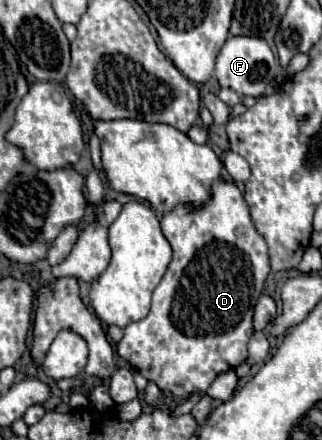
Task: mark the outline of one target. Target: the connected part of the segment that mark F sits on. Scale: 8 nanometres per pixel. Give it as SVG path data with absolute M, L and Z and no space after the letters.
M231 36L225 46L221 48L215 64L215 76L221 84L221 88L231 88L239 96L263 96L267 84L271 84L277 76L277 62L271 46L263 38L253 36Z

